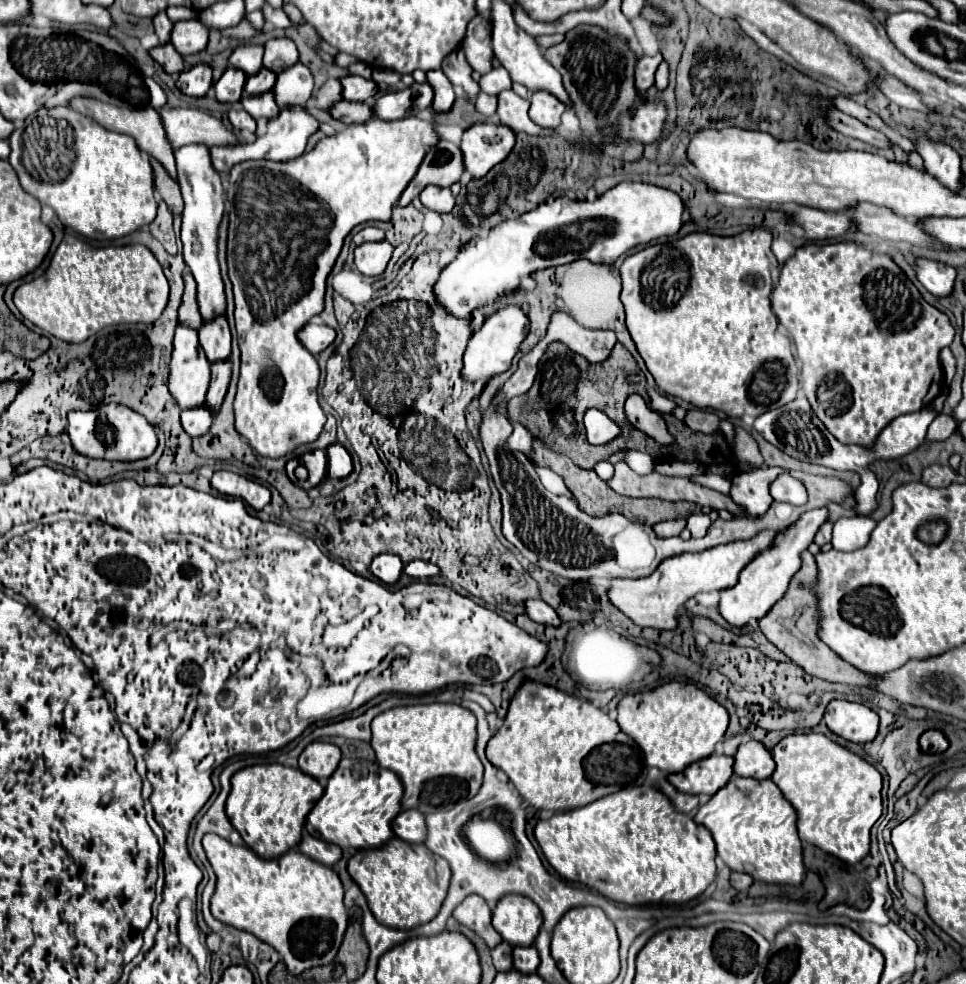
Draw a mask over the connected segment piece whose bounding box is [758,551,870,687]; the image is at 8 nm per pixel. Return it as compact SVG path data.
M802 553L802 569L792 577L786 597L782 597L760 621L758 627L766 635L768 641L772 641L782 653L786 653L796 665L800 665L806 673L832 681L832 683L846 683L846 685L856 685L856 687L866 687L870 685L870 677L846 661L842 661L834 651L830 651L818 637L818 607L816 599L810 593L810 585L816 581L816 563L812 553Z

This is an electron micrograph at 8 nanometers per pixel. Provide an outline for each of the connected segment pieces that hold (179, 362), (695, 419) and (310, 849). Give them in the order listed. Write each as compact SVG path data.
M196 345L192 357L172 359L170 361L170 393L182 409L202 405L206 399L206 389L210 385L210 363L202 353L202 347Z
M690 409L684 423L692 431L700 431L700 433L706 433L706 435L712 435L720 429L720 417L712 411L702 411L702 409Z
M308 833L302 835L302 841L300 841L298 849L304 855L308 855L310 859L314 859L314 861L318 861L322 865L328 865L328 867L332 867L342 857L342 849L338 845L326 843L326 841L316 839L316 837L308 835Z

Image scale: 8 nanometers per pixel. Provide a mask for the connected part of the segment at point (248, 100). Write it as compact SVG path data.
M272 91L268 93L262 93L262 95L254 95L254 97L242 97L242 107L254 117L254 119L274 119L278 117L280 109L274 101L274 95Z

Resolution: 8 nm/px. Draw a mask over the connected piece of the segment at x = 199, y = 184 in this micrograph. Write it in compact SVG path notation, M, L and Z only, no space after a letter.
M184 145L174 151L178 181L184 199L182 211L182 243L184 243L184 263L190 267L198 283L198 309L202 319L214 319L226 311L224 281L218 263L218 229L224 217L224 187L220 175L210 165L210 153L206 145Z

